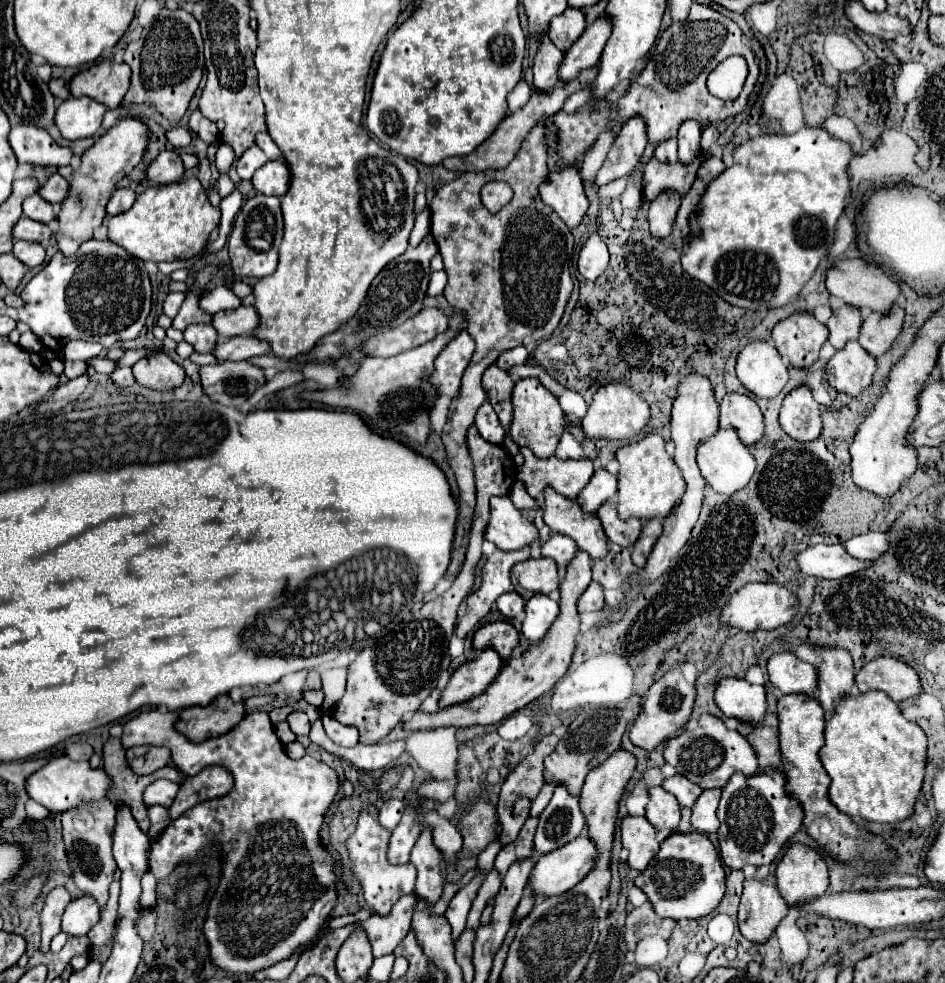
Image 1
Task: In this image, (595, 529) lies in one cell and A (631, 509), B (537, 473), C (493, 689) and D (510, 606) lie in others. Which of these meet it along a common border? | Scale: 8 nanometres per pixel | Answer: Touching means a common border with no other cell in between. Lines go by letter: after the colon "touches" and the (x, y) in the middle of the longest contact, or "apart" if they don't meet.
A: apart
B: touches (558, 493)
C: touches (587, 554)
D: apart

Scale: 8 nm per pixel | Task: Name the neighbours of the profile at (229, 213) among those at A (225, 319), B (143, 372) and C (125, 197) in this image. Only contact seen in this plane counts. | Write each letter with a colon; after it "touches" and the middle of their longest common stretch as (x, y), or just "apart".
A: apart
B: apart
C: apart

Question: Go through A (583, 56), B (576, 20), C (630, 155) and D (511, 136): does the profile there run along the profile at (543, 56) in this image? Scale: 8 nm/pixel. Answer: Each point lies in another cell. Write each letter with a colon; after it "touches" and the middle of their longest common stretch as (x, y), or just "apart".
A: touches (559, 67)
B: touches (553, 43)
C: apart
D: touches (546, 91)

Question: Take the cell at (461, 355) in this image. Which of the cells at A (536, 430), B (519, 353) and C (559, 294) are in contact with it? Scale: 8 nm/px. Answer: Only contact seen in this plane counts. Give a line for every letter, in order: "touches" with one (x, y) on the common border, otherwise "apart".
A: apart
B: apart
C: touches (468, 362)

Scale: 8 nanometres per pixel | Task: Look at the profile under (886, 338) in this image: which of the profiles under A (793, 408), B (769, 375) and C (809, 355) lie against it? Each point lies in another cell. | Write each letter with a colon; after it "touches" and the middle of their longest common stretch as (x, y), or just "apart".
A: apart
B: apart
C: apart

